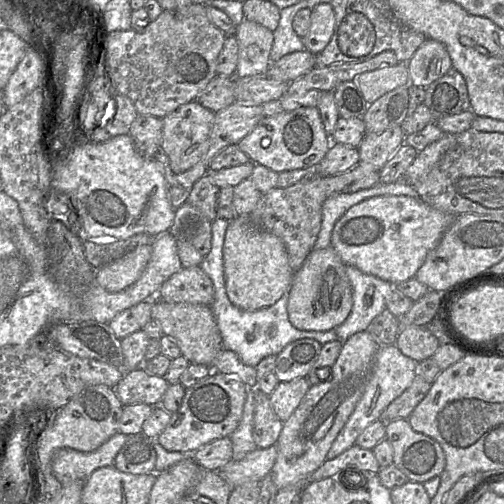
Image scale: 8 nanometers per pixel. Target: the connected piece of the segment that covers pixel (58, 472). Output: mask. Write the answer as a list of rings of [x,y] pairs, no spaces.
[[[117,432],[91,452],[61,448],[51,460],[53,474],[62,484],[86,481],[96,469],[114,465],[114,459],[127,439],[127,434]]]

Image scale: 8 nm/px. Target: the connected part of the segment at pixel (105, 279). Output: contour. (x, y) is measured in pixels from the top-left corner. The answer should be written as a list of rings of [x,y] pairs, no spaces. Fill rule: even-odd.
[[[150,244],[138,246],[123,257],[95,270],[95,282],[111,293],[124,290],[141,277],[151,252]]]

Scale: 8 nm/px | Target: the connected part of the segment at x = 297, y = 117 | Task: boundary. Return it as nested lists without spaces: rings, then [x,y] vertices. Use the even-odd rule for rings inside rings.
[[[317,107],[282,111],[264,117],[238,144],[254,164],[263,165],[276,173],[317,167],[331,146]]]

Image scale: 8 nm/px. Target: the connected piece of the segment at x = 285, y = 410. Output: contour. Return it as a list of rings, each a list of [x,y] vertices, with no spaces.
[[[307,378],[279,382],[269,399],[275,415],[284,423],[297,408],[310,387]]]

